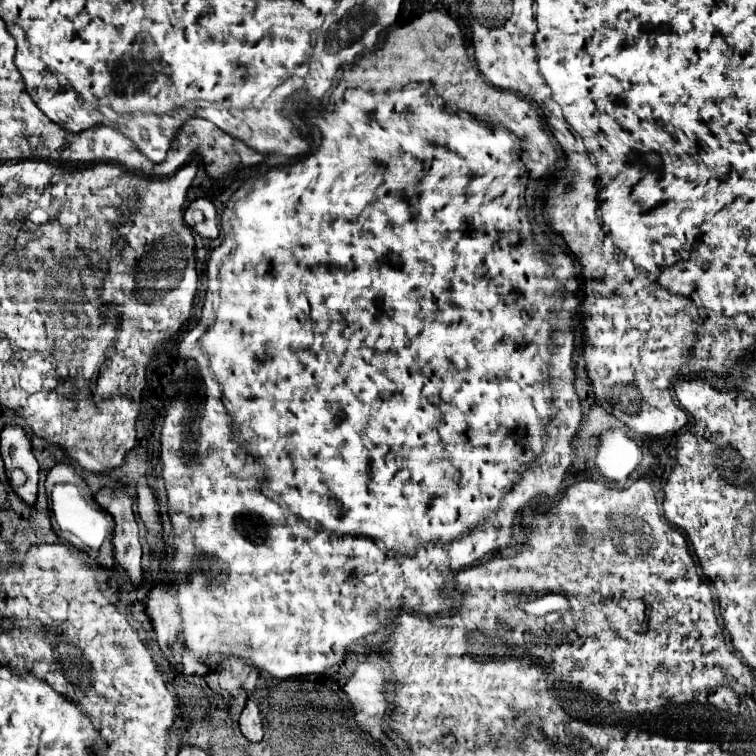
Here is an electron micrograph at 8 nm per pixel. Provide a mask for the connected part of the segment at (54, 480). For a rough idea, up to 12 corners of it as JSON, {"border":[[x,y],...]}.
{"border":[[56,464],[46,478],[46,490],[58,482],[88,488],[74,466]]}

